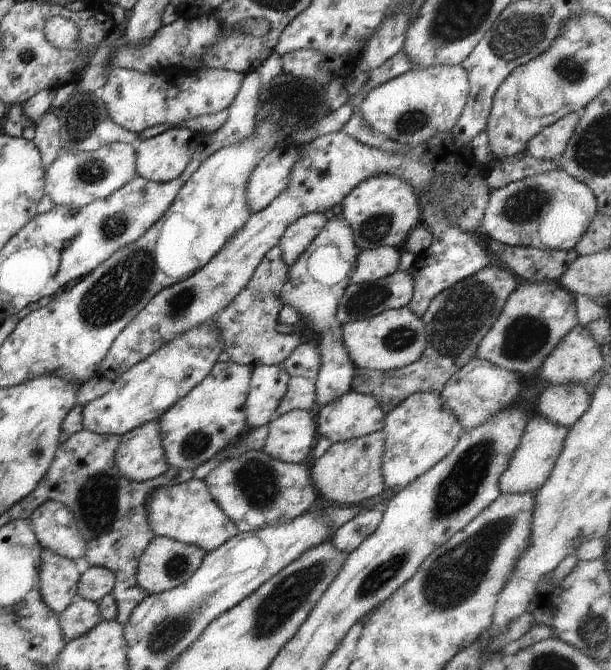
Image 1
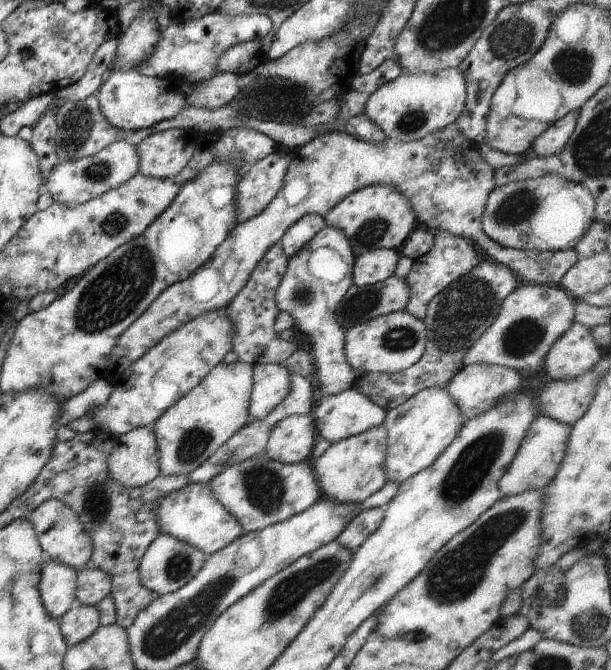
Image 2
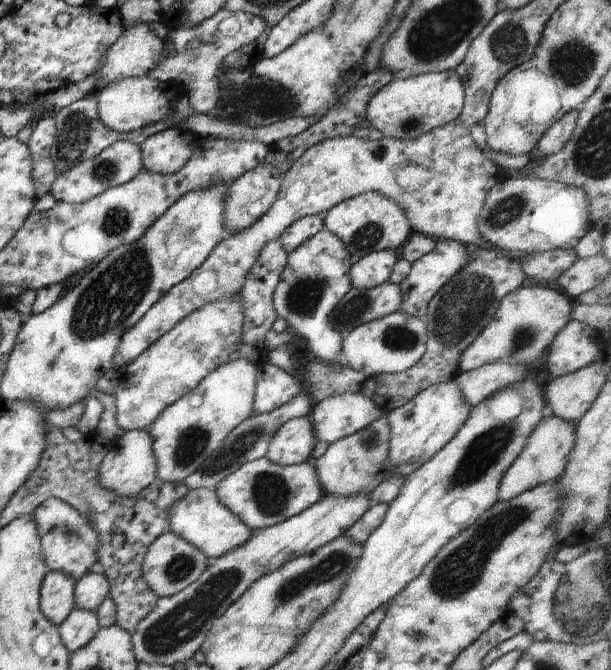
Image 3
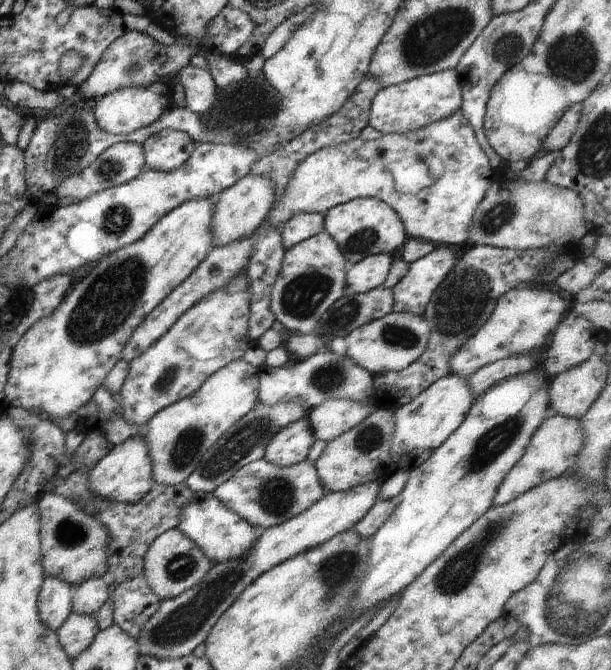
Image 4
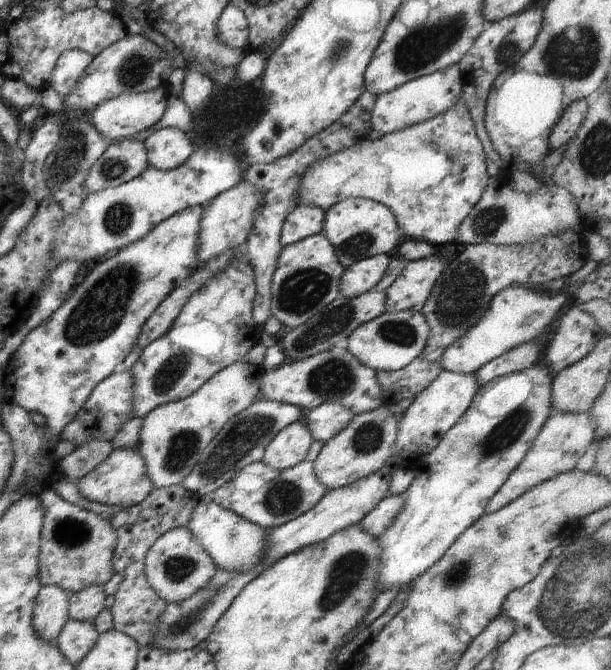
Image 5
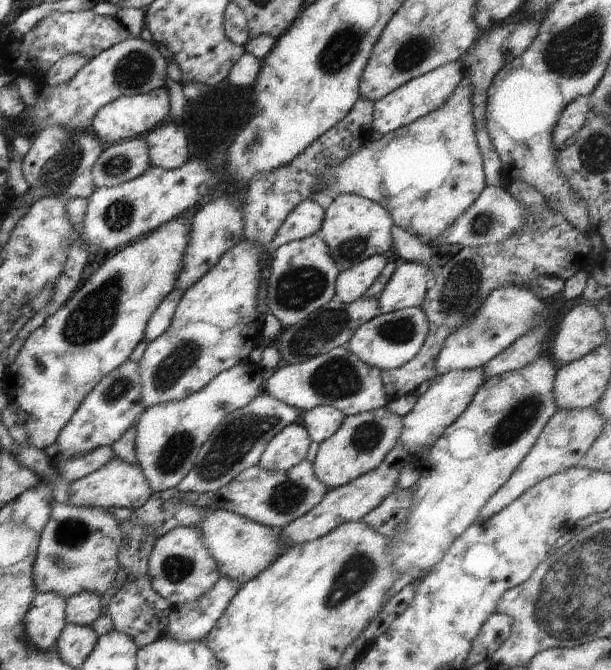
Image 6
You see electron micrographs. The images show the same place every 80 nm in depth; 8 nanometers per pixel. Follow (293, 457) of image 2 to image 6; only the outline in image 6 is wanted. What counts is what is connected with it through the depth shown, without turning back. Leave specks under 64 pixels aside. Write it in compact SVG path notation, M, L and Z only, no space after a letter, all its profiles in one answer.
M300 421L289 424L268 442L257 465L272 472L290 470L306 458L311 441Z

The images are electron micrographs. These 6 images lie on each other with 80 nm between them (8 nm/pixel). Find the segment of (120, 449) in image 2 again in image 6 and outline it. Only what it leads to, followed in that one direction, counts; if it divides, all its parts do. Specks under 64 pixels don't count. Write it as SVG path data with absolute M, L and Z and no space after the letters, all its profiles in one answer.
M115 456L97 471L70 481L70 486L65 492L66 502L77 507L100 507L110 509L113 507L126 507L137 509L141 507L154 491L150 488L146 477L138 465L130 465L120 457Z

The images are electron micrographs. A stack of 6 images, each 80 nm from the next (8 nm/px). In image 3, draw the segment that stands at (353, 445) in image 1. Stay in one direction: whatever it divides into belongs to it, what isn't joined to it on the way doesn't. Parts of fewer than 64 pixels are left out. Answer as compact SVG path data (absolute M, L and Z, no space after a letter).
M387 414L377 418L362 430L330 443L320 458L313 460L324 494L352 496L356 493L370 493L382 481L391 477L389 459L390 425Z

